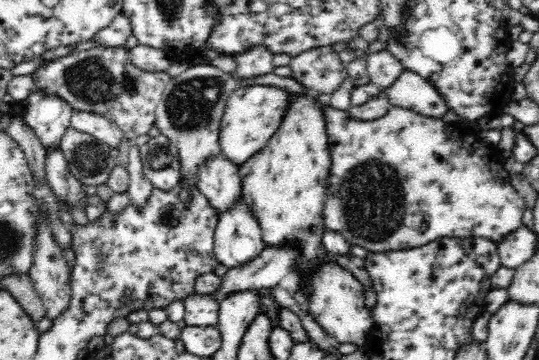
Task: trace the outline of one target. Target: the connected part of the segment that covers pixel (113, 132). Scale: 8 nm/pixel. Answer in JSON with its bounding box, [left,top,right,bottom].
[70,112,125,149]

